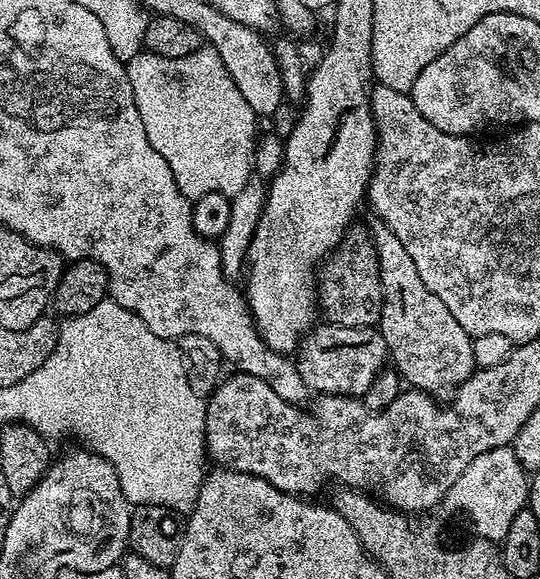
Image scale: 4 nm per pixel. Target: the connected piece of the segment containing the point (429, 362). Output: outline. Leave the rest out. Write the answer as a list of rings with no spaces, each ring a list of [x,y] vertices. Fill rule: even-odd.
[[[376,219],[373,222],[370,232],[374,247],[378,251],[378,271],[382,275],[382,315],[378,328],[388,348],[391,364],[411,388],[433,395],[451,394],[476,369],[473,337],[465,331],[462,323],[458,323],[458,319],[454,319],[454,315],[450,315],[450,307],[446,307],[446,303],[442,303],[442,299],[438,299],[438,295],[434,295],[434,291],[430,291],[426,283],[422,283],[418,266],[414,264],[414,259],[410,259],[406,247],[402,247],[398,235],[390,231],[385,221]]]

